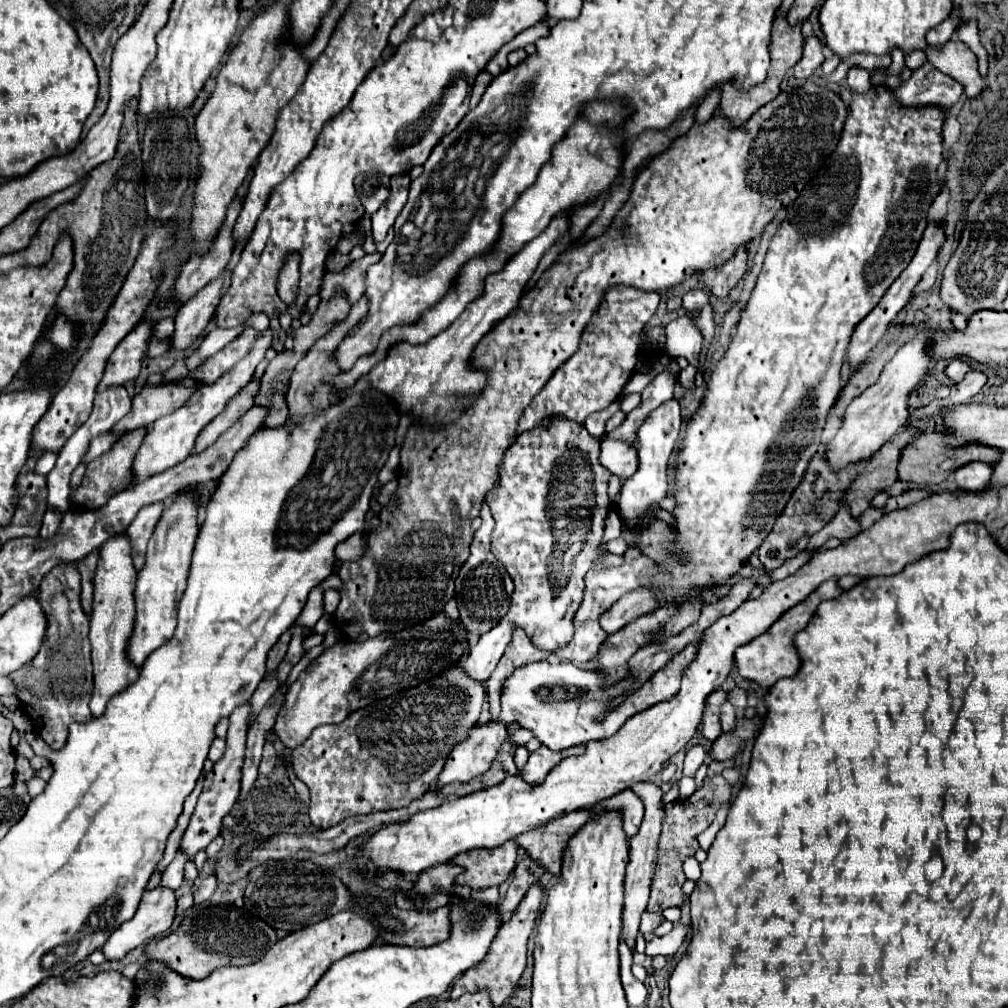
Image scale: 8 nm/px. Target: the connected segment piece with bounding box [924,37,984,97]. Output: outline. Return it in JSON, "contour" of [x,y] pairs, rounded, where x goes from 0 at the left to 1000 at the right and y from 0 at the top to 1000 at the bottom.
{"contour":[[[944,37],[933,49],[919,47],[917,51],[921,55],[921,61],[929,64],[929,68],[935,68],[935,72],[940,72],[956,84],[956,92],[960,96],[966,96],[976,88],[976,80],[970,72],[970,59],[962,51],[962,47],[954,43],[950,37]]]}

